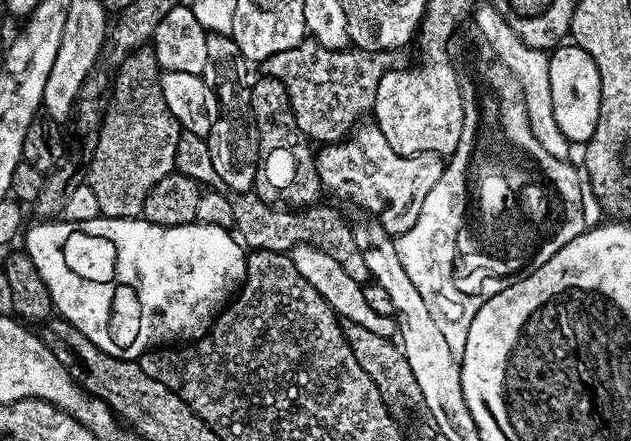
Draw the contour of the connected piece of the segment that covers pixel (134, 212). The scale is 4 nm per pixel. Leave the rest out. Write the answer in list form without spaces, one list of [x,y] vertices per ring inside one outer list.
[[[145,46],[131,52],[124,60],[119,61],[110,85],[108,108],[104,112],[104,121],[96,135],[96,147],[91,149],[92,161],[86,164],[86,183],[98,197],[100,215],[130,220],[139,217],[146,206],[146,194],[169,176],[176,168],[178,142],[182,131],[180,123],[170,114],[166,98],[160,85],[161,67],[151,47]]]

